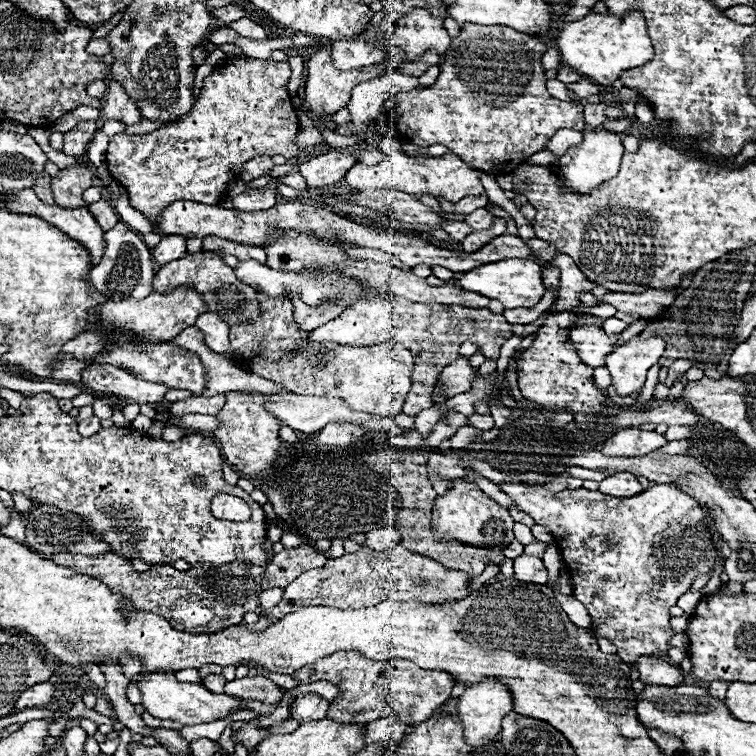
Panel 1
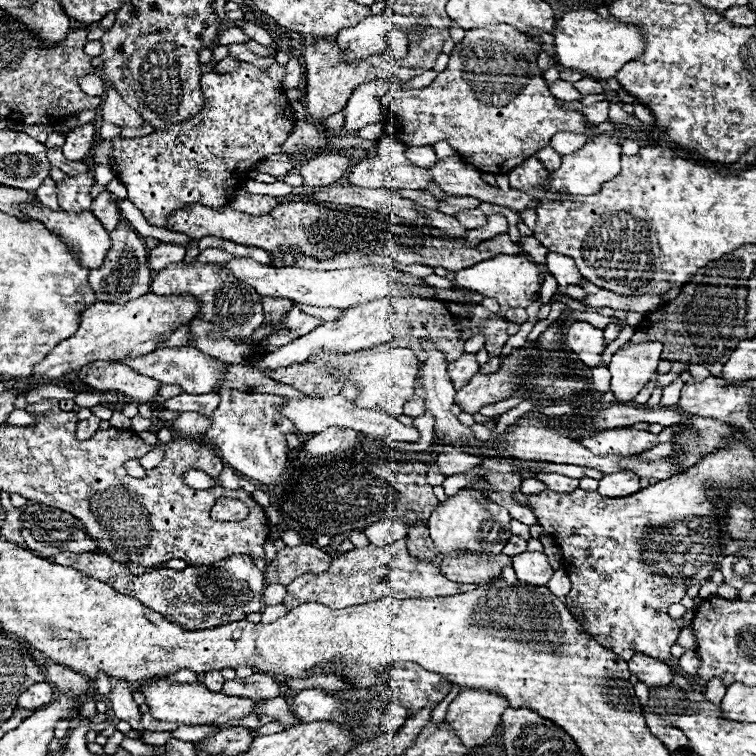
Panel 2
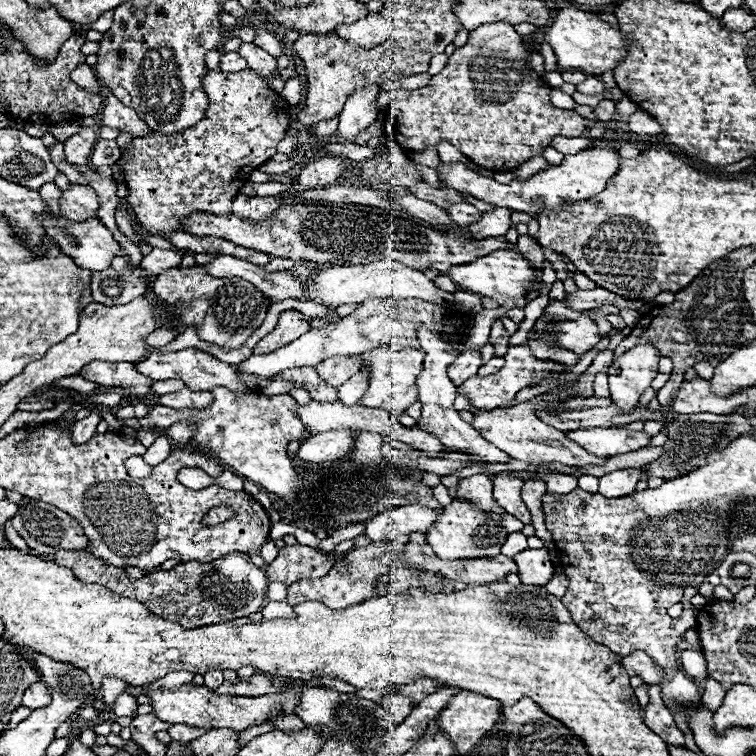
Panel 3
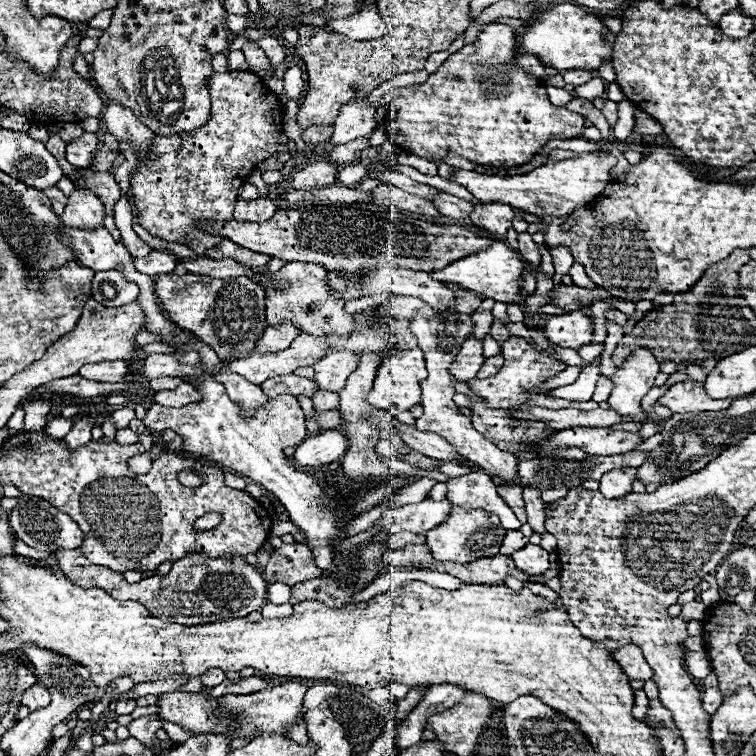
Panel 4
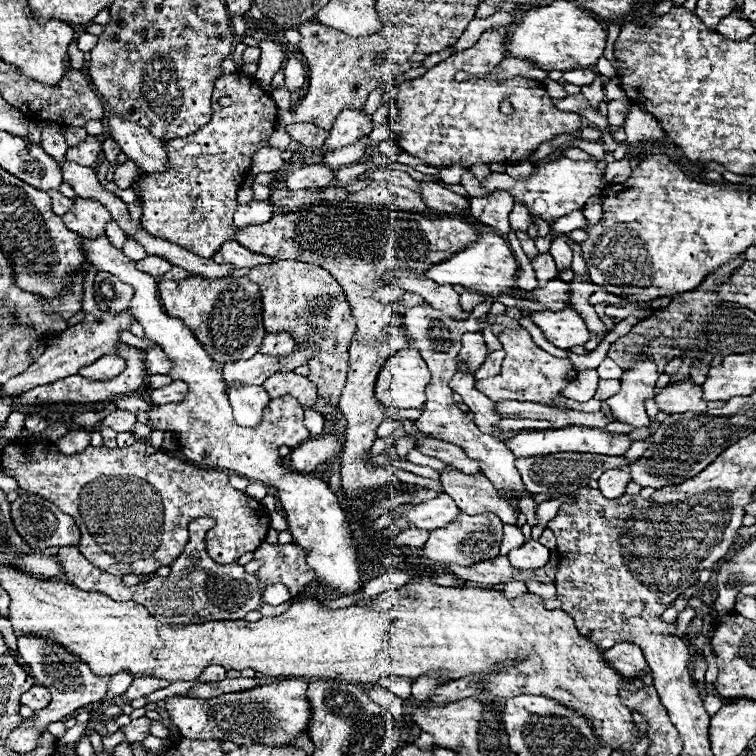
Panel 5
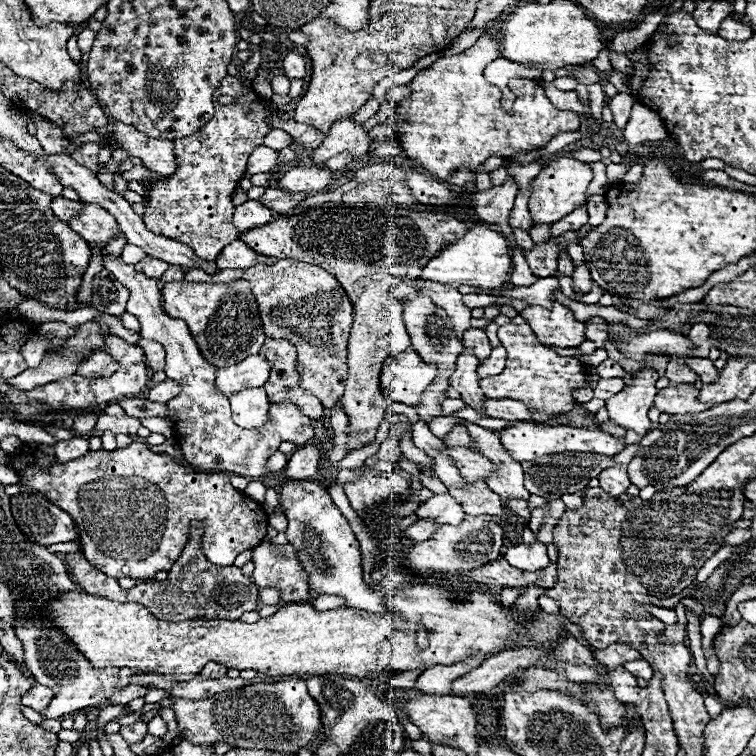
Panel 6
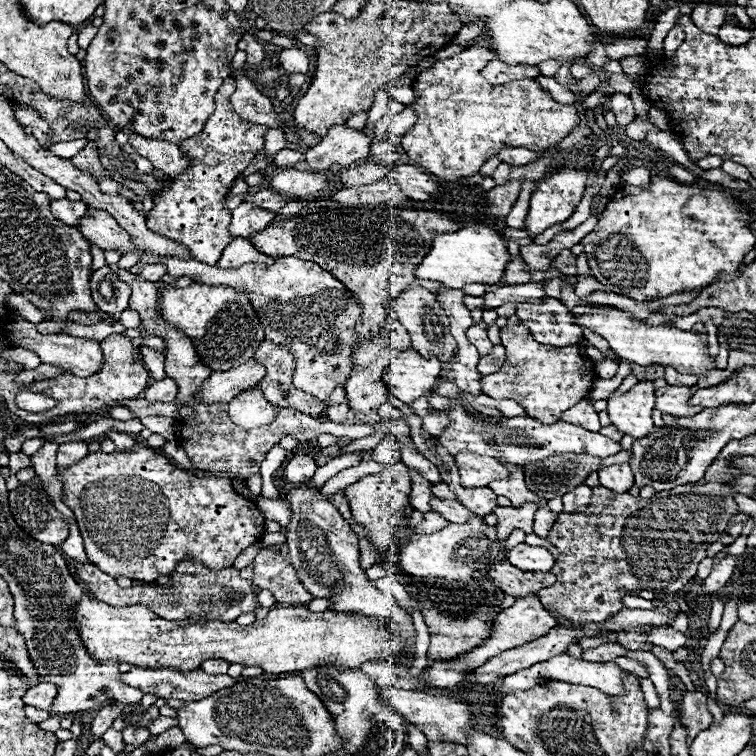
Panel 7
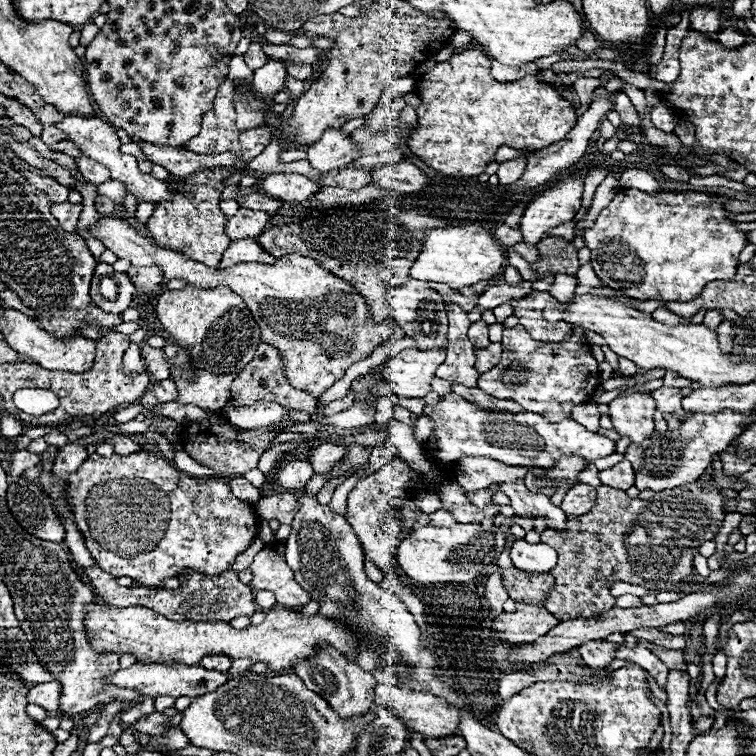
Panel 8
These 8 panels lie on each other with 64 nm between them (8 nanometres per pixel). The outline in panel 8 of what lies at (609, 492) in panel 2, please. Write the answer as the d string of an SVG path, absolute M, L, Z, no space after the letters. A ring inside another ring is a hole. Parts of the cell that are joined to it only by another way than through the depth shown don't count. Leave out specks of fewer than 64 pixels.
M622 460L616 466L602 470L600 482L604 486L610 486L610 488L616 488L616 490L628 490L630 486L634 486L634 470L626 460Z

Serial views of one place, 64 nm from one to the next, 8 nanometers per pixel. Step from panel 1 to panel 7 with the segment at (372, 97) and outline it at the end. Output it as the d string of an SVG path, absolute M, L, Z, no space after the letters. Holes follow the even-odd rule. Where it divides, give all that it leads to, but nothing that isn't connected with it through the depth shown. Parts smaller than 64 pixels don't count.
M346 124L332 126L320 140L320 144L308 150L306 162L314 172L328 170L332 164L350 166L368 156L370 144L372 138L366 136L362 130L348 128Z

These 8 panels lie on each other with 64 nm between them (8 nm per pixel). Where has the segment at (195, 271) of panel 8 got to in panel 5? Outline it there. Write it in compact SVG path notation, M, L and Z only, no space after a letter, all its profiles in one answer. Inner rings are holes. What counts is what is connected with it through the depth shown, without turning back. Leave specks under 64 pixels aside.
M76 196L70 212L66 212L62 220L72 232L78 232L86 238L96 238L104 232L106 222L110 222L110 214L98 200ZM280 260L276 264L256 266L250 270L248 278L260 286L264 302L264 326L268 332L286 330L296 338L296 342L314 340L318 344L320 354L308 362L308 380L316 384L320 396L328 396L336 406L350 368L348 344L356 332L356 320L338 282L328 270L296 260Z

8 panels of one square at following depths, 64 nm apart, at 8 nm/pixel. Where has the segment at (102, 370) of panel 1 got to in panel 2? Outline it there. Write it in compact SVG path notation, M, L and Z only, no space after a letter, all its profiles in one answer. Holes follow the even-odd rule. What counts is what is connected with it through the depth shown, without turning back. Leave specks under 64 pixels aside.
M96 360L80 370L80 380L100 392L120 392L124 396L136 398L138 402L150 402L158 396L160 382L148 376L136 374L124 364Z

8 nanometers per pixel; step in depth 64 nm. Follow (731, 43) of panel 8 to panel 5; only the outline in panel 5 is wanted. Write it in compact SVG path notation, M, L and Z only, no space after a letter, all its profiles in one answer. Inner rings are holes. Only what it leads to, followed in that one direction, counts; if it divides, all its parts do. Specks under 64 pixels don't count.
M732 12L720 20L720 24L716 26L716 32L726 36L728 40L744 40L754 34L754 24L744 16L740 16L738 12Z

